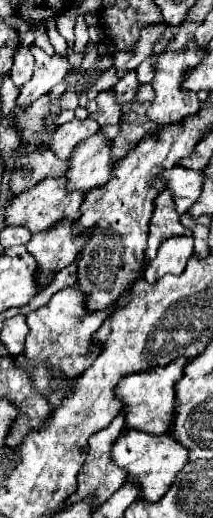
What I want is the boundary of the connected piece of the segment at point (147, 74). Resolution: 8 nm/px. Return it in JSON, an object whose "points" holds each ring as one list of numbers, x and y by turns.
{"points":[[150,55,150,57,146,57,142,63,140,63,140,67,136,69,138,71,138,79,140,79,140,83,150,83,152,79,154,79,154,57]]}

